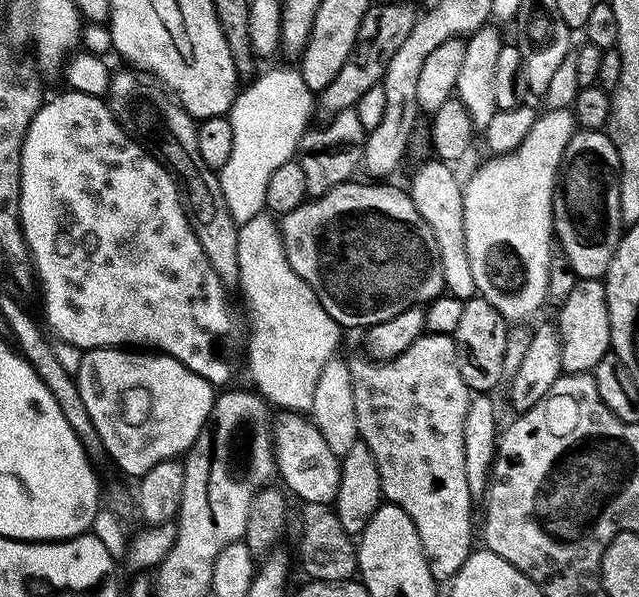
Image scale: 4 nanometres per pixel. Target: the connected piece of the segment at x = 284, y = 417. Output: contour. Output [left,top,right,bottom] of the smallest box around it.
[273,412,341,508]

